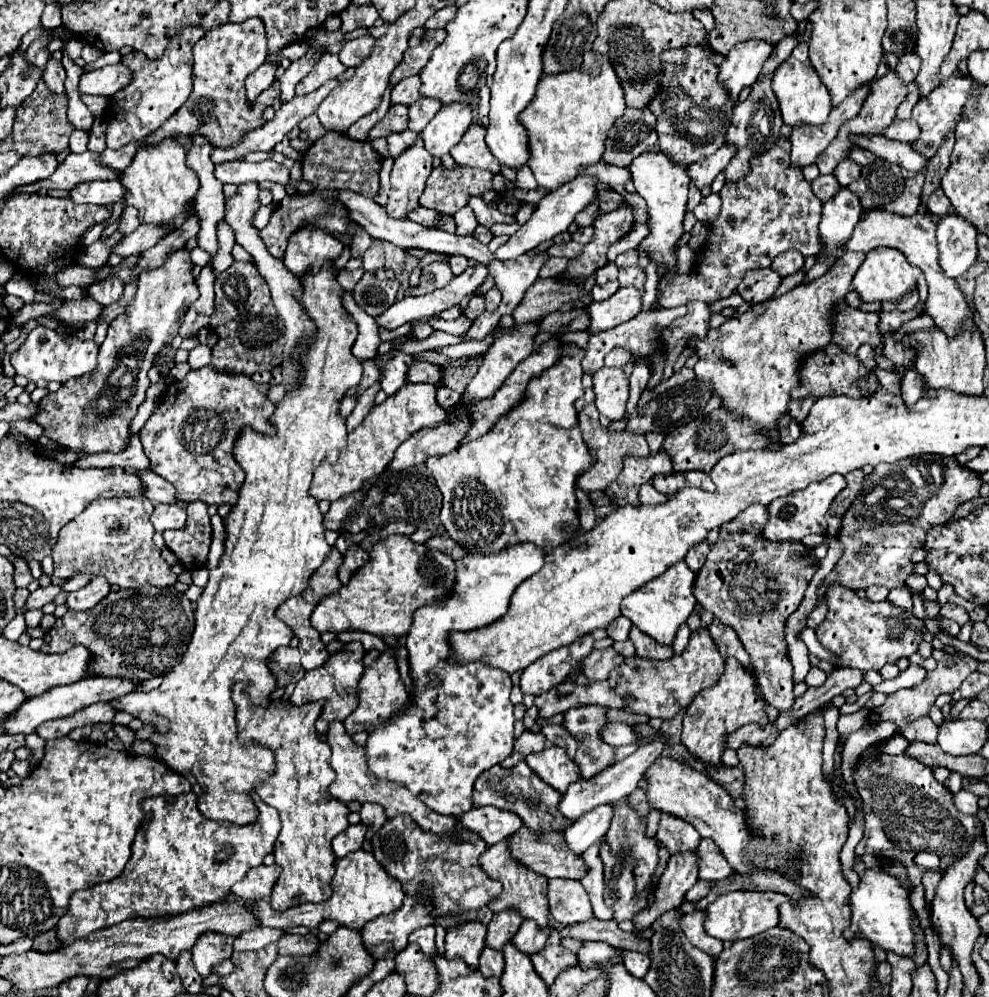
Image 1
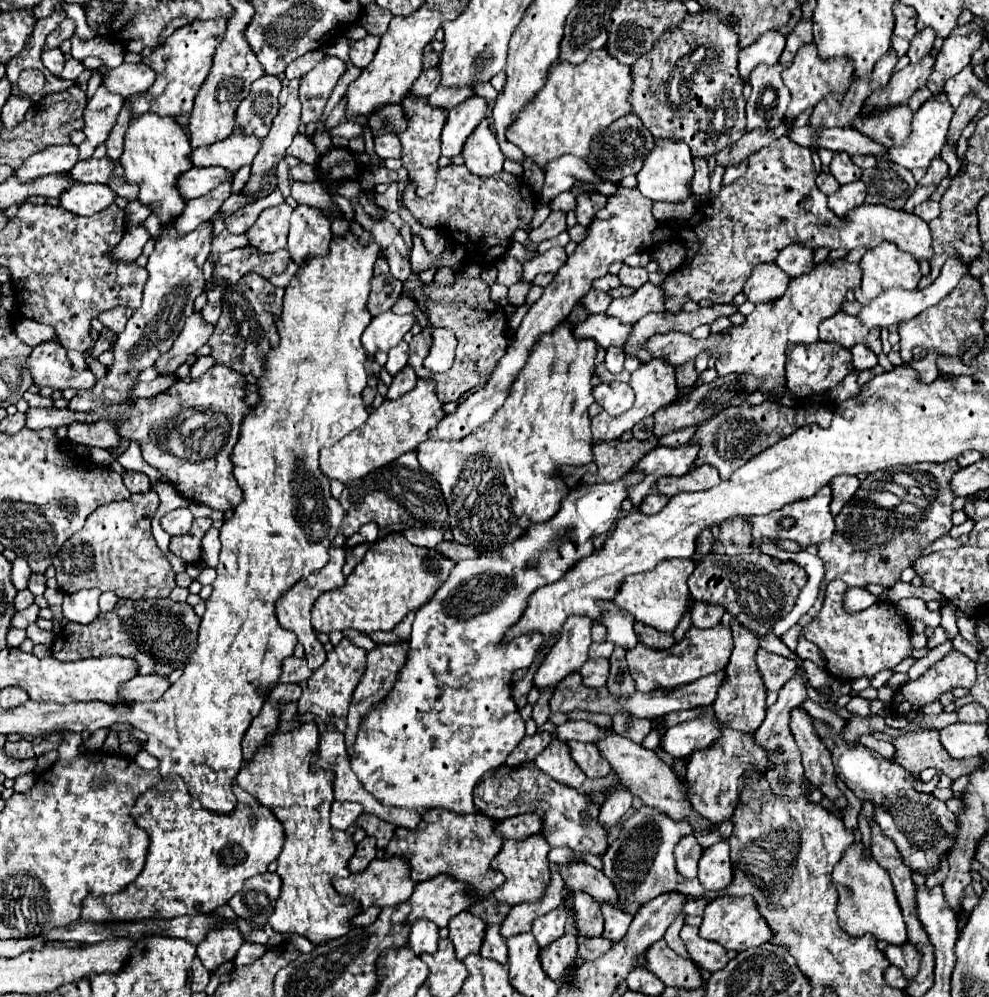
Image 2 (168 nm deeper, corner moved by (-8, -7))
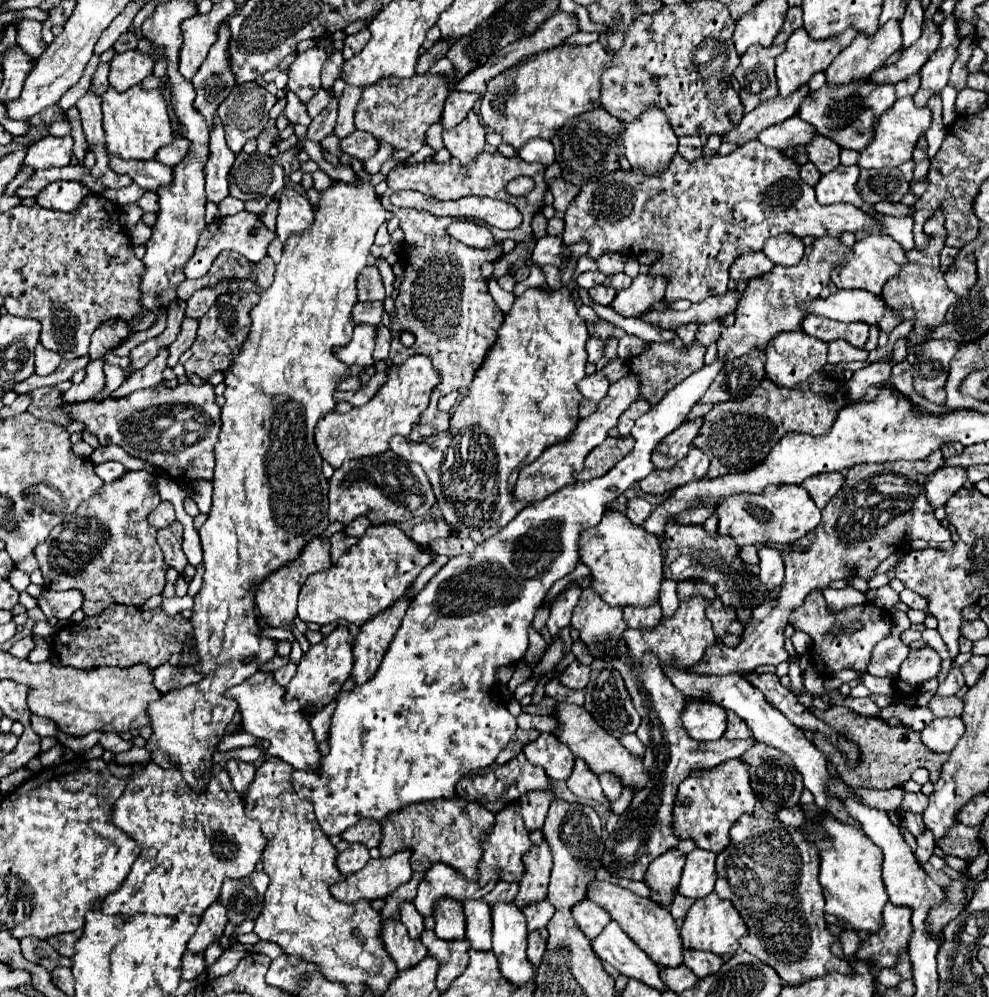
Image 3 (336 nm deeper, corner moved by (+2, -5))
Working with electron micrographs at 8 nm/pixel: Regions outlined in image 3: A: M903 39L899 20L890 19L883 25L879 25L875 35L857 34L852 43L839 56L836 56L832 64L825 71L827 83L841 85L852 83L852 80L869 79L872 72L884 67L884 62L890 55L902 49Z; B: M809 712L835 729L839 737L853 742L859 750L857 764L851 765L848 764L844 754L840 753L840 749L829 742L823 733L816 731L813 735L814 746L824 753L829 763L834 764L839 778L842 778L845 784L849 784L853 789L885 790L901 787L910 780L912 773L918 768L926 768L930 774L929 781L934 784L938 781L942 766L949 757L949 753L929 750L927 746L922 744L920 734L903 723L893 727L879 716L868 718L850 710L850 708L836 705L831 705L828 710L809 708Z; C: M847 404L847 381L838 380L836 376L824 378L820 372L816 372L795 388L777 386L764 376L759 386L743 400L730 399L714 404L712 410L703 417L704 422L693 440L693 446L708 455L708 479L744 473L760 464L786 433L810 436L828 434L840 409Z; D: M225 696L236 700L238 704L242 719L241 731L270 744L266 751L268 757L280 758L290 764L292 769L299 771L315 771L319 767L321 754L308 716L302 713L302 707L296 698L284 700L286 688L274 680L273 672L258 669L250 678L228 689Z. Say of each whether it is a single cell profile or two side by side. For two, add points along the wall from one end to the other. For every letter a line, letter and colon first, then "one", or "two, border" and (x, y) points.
A: one
B: one
C: one
D: one

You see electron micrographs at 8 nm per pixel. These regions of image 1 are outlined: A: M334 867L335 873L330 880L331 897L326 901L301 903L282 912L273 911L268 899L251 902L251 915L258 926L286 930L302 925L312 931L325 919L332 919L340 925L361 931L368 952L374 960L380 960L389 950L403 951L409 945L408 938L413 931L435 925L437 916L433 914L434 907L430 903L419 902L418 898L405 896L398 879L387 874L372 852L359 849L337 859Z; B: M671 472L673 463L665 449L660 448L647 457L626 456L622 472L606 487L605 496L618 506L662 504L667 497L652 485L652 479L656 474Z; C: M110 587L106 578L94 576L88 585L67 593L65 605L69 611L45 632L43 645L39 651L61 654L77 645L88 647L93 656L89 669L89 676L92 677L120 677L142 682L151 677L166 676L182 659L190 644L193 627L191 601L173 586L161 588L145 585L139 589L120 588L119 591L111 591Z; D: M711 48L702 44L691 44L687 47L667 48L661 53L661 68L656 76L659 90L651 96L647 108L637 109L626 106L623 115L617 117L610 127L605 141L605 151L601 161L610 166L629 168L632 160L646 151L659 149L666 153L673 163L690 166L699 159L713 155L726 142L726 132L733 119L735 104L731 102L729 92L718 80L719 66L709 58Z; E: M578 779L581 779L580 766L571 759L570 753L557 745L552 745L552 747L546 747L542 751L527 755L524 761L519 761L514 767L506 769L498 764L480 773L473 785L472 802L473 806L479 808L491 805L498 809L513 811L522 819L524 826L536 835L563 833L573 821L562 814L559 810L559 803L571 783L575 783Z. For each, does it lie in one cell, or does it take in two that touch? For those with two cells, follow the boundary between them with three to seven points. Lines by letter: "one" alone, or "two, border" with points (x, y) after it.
A: two, border (405, 896), (401, 905), (396, 910), (371, 918), (363, 925), (361, 930)
B: two, border (651, 482), (645, 482), (639, 487), (637, 499), (640, 504)
C: two, border (111, 591), (92, 608), (79, 611), (69, 610)
D: two, border (647, 107), (654, 116), (654, 129), (658, 148)
E: two, border (525, 759), (525, 762), (535, 774), (562, 794)

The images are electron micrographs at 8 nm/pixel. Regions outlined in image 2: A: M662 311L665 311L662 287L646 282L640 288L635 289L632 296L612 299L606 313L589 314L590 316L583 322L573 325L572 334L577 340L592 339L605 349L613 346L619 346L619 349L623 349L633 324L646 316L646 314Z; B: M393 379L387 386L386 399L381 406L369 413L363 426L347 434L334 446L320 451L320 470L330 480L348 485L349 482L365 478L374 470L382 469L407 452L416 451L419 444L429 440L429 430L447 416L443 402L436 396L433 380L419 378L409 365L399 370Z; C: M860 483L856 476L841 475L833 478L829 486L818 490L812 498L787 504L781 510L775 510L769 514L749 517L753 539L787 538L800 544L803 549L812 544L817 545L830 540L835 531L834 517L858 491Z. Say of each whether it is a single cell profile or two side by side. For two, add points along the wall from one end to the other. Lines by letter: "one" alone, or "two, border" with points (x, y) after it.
A: two, border (605, 314), (617, 317), (631, 325)
B: two, border (419, 378), (412, 389), (395, 399), (386, 399)
C: two, border (829, 486), (828, 488), (832, 494), (829, 509), (833, 517)

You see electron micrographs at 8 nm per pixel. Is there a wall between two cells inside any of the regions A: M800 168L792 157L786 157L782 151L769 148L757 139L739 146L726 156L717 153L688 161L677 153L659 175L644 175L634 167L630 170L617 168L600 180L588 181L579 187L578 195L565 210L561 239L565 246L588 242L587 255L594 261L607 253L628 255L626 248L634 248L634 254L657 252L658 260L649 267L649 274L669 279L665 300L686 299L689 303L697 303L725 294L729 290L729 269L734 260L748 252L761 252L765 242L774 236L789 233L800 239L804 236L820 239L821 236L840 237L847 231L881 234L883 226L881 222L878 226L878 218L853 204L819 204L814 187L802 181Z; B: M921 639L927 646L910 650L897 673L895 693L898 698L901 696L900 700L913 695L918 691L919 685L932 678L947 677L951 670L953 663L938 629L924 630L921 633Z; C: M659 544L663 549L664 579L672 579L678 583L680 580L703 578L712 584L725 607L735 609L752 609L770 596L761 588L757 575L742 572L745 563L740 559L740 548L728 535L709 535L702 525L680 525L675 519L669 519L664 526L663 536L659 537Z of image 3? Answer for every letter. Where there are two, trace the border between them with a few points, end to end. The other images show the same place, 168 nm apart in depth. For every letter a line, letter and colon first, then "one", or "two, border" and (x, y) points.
A: one
B: two, border (927, 645), (939, 655), (942, 663), (939, 673), (940, 677)
C: one

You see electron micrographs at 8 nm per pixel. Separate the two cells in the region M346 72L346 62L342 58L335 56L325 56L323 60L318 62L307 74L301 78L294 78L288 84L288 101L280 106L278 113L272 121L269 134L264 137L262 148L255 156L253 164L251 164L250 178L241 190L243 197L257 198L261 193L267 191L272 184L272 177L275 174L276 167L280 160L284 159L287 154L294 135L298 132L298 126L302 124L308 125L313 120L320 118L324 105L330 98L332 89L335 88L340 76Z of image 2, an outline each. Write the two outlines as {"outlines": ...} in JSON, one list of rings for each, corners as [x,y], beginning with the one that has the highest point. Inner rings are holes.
{"outlines":[[[[325,56],[307,74],[301,77],[299,100],[301,123],[308,125],[320,118],[340,76],[346,72],[346,62],[335,56]]],[[[294,78],[290,80],[288,84],[288,101],[280,106],[278,113],[272,121],[272,127],[270,127],[269,134],[264,137],[262,148],[258,151],[258,155],[255,156],[253,164],[251,164],[250,178],[248,182],[241,190],[243,197],[257,198],[261,193],[267,191],[272,184],[272,177],[275,174],[276,167],[280,160],[284,159],[287,154],[287,148],[289,148],[294,135],[298,132],[298,126],[301,125],[301,103],[299,100],[299,87],[301,78]]]]}

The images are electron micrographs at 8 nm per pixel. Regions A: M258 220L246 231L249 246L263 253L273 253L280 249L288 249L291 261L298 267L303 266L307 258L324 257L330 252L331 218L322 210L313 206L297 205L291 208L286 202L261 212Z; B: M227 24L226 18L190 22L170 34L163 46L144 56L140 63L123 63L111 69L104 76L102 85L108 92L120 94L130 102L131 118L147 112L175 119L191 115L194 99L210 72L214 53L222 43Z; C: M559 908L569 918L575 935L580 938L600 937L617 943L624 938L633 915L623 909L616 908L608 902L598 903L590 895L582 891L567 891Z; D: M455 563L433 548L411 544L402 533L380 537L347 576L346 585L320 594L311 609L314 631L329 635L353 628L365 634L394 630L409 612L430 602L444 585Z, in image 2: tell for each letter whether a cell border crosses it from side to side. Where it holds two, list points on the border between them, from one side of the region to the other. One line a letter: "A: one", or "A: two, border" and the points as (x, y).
A: two, border (293, 209), (290, 214), (288, 233), (286, 235), (287, 248)
B: two, border (141, 62), (154, 73), (154, 81), (147, 89), (133, 93), (127, 99)
C: two, border (599, 903), (603, 919), (601, 934)
D: one

